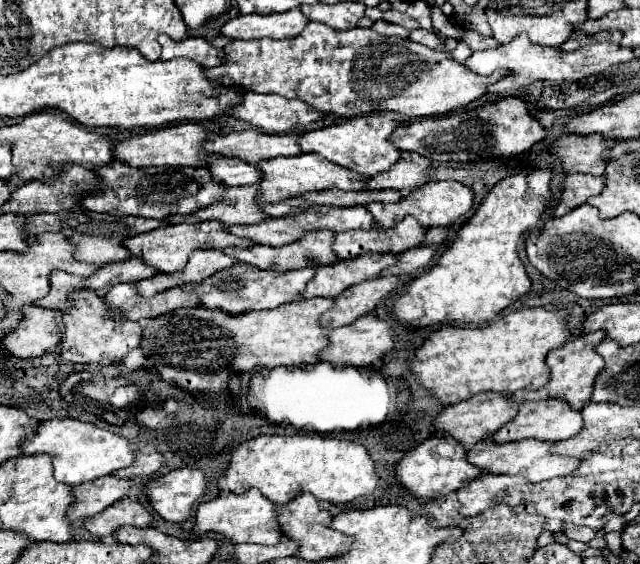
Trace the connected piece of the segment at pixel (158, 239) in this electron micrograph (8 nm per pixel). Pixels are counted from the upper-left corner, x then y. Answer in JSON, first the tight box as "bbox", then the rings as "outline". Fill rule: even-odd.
{"bbox":[123,221,253,273],"outline":[[[203,221],[203,223],[179,223],[179,225],[165,225],[159,229],[153,229],[143,235],[135,235],[131,239],[123,241],[125,247],[131,249],[133,255],[141,257],[145,263],[153,265],[155,269],[163,273],[175,273],[181,271],[187,265],[187,259],[197,249],[225,249],[225,247],[253,247],[251,239],[239,239],[227,231],[227,227],[219,221]]]}

